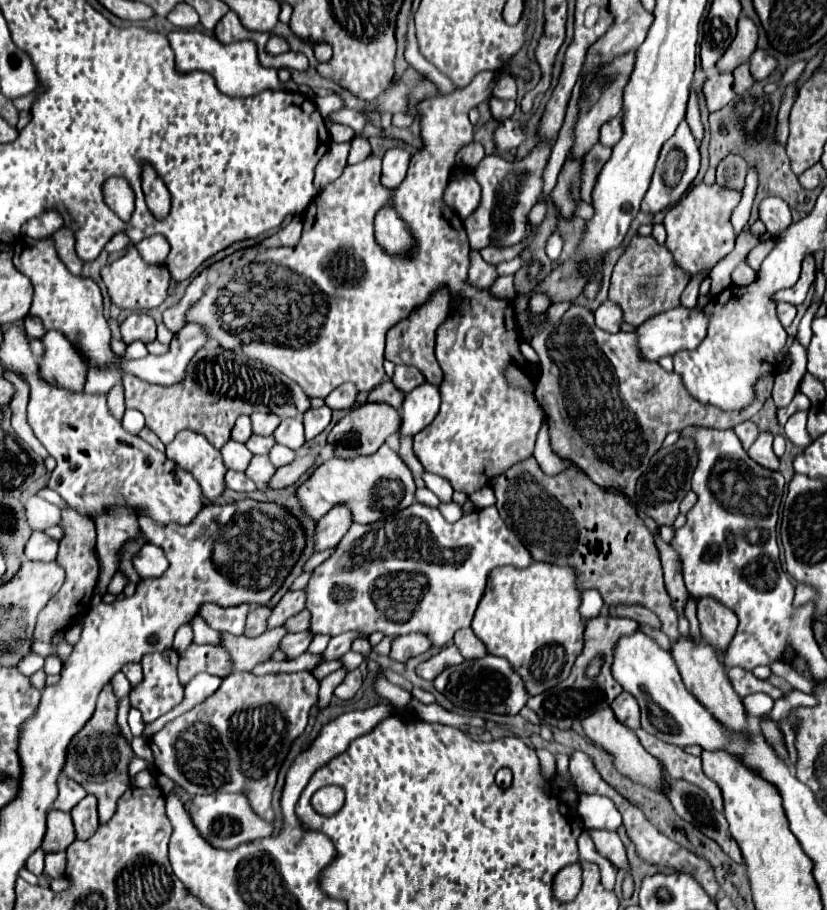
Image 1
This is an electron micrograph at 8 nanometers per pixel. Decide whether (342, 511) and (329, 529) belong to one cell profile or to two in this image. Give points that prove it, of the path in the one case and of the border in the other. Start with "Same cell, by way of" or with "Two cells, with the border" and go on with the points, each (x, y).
Same cell, by way of (336, 520)

